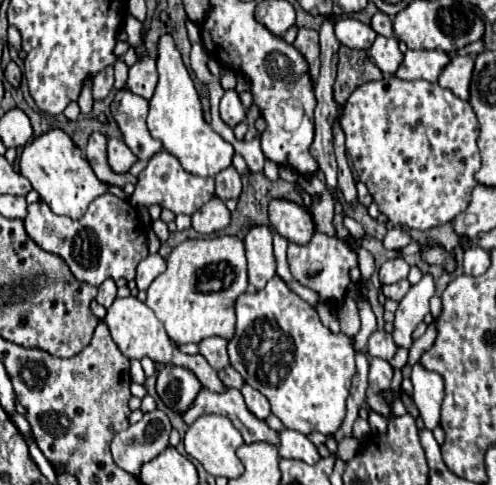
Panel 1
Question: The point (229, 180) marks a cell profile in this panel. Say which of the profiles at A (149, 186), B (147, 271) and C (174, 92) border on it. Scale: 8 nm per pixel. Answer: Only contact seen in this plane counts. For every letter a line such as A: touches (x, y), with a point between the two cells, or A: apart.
A: touches (214, 187)
B: apart
C: touches (222, 170)

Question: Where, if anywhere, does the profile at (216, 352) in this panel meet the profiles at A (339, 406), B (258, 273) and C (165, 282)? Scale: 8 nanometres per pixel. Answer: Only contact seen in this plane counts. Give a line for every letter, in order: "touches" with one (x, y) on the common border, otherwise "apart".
A: touches (228, 353)
B: apart
C: touches (213, 336)

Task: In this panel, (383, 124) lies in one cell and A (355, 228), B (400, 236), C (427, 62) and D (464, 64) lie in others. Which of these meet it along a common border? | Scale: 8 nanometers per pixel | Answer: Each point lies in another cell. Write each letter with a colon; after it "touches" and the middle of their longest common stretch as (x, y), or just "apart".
A: apart
B: touches (400, 226)
C: touches (415, 79)
D: touches (452, 92)

